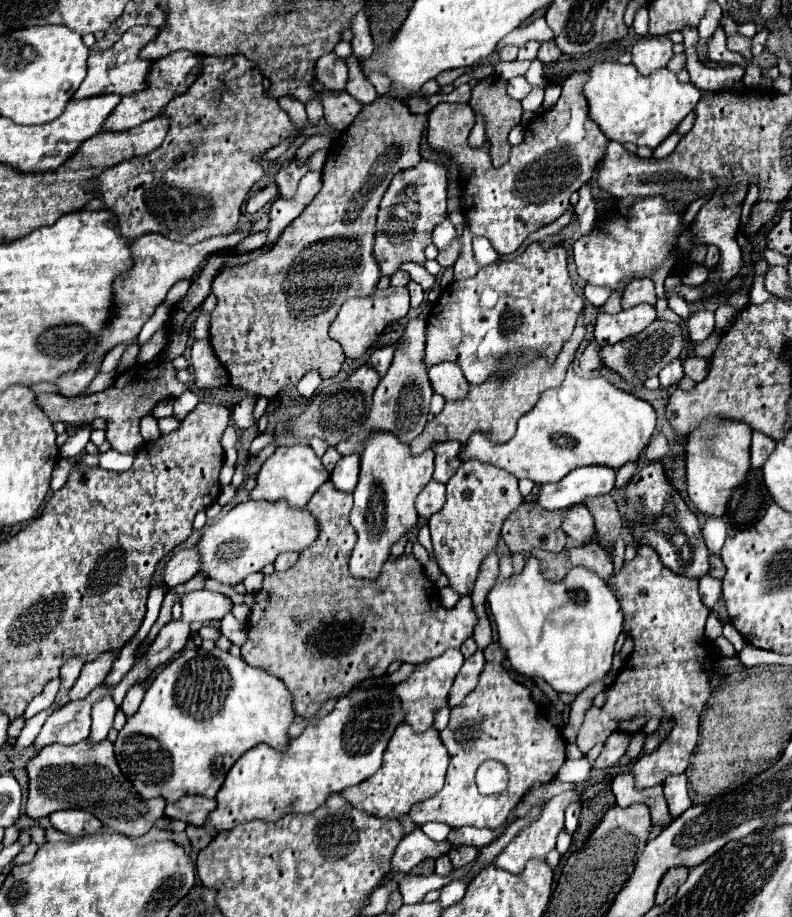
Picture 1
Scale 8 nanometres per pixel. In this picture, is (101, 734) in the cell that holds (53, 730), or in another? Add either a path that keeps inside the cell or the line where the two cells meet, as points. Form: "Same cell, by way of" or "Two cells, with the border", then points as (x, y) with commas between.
Two cells, with the border (89, 737), (90, 729), (92, 726), (91, 708), (97, 700), (100, 700), (106, 693), (109, 692)

